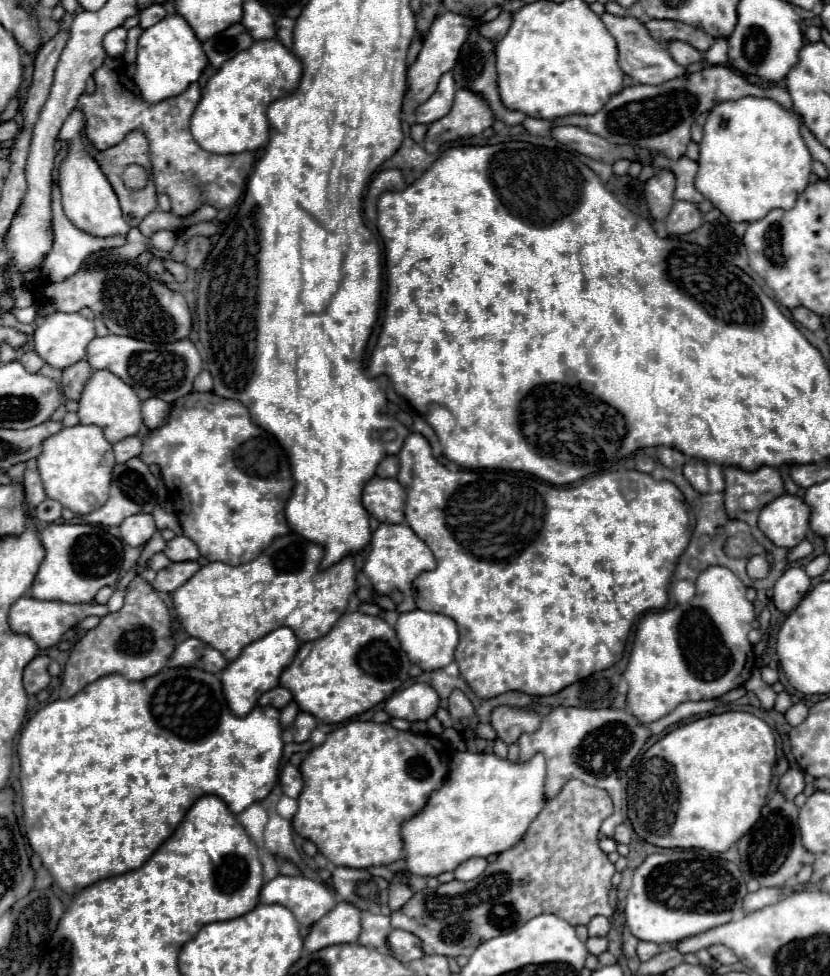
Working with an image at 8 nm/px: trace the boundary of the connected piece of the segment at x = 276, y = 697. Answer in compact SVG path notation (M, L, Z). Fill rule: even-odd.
M276 686L272 690L268 690L266 694L262 694L262 698L258 700L260 706L274 706L274 708L284 708L288 702L292 700L292 694L290 690L282 688L282 686Z

